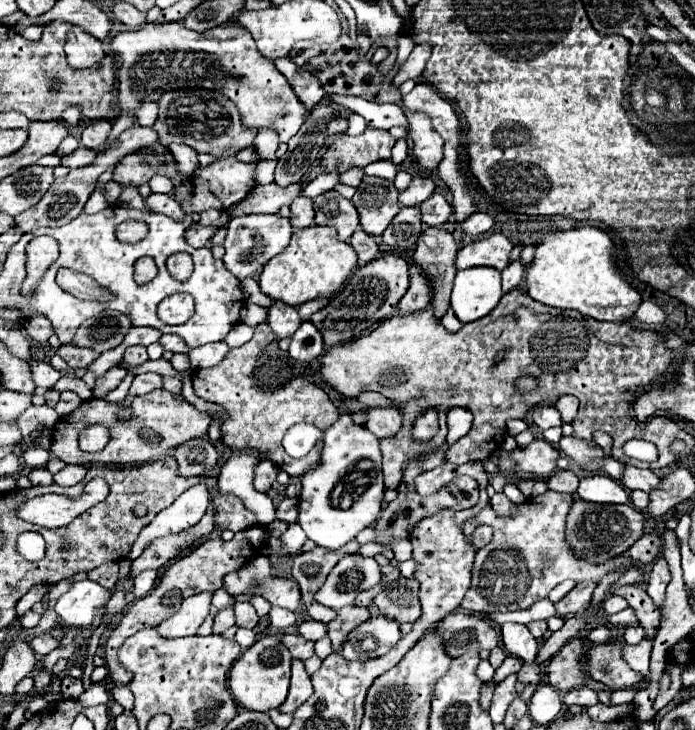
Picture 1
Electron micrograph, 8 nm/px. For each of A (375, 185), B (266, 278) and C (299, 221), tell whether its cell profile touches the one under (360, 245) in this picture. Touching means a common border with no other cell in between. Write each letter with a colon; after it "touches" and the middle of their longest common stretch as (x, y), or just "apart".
A: touches (368, 233)
B: touches (355, 252)
C: apart

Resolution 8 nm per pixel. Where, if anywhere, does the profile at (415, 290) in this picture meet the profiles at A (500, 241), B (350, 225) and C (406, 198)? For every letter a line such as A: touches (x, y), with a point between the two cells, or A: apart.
A: apart
B: apart
C: apart

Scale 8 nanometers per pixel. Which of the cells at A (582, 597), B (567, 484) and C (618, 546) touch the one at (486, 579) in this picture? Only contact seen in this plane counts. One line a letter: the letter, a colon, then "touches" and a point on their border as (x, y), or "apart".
A: touches (587, 580)
B: touches (561, 492)
C: touches (573, 548)

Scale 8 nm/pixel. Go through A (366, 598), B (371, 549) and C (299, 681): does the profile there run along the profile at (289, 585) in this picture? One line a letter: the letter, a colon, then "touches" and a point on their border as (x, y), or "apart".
A: apart
B: apart
C: apart

